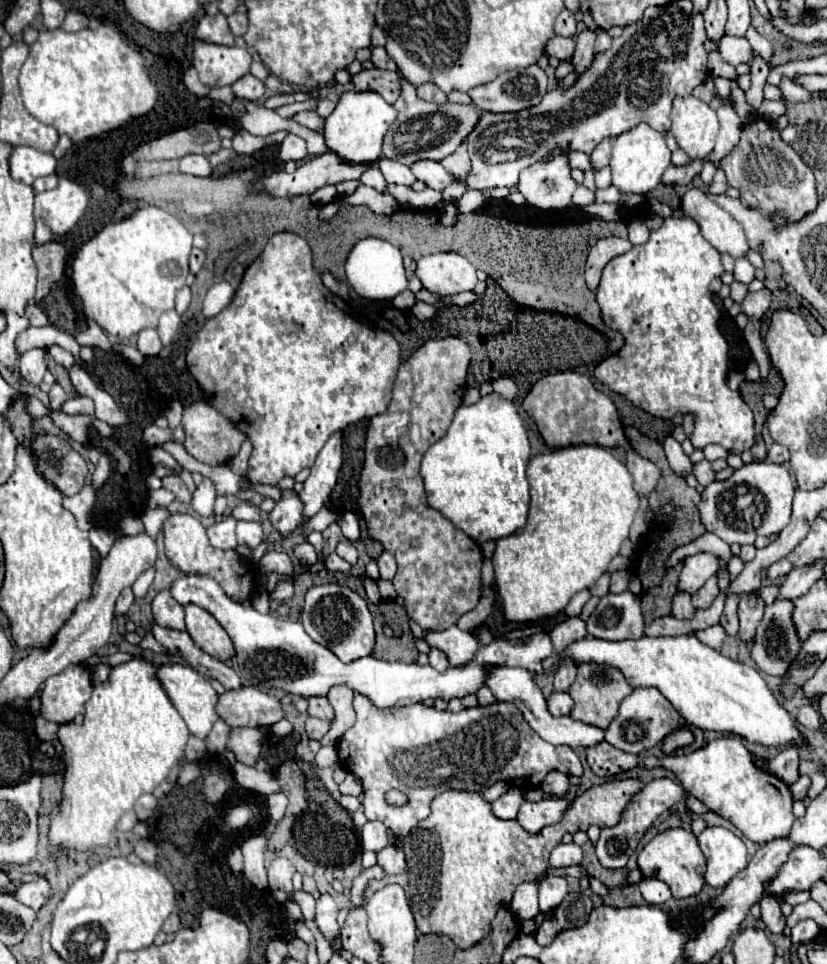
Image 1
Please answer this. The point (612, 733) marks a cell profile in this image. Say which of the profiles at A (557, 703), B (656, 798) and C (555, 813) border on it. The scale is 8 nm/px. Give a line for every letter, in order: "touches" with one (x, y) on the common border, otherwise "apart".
A: apart
B: apart
C: apart

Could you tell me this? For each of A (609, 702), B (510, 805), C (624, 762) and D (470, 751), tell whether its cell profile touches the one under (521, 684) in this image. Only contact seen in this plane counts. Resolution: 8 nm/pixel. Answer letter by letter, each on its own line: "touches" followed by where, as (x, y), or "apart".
A: touches (586, 723)
B: apart
C: touches (595, 744)
D: touches (532, 727)

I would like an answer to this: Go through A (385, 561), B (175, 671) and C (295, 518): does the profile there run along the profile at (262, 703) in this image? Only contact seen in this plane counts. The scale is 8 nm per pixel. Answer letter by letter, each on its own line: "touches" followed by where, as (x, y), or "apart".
A: apart
B: touches (215, 708)
C: apart

